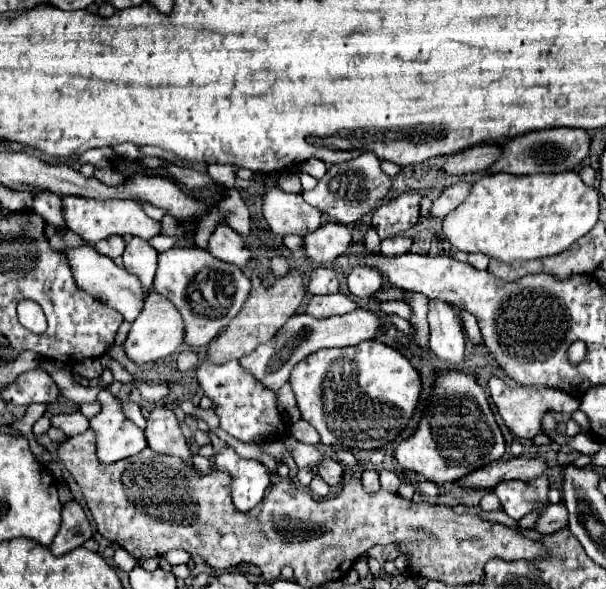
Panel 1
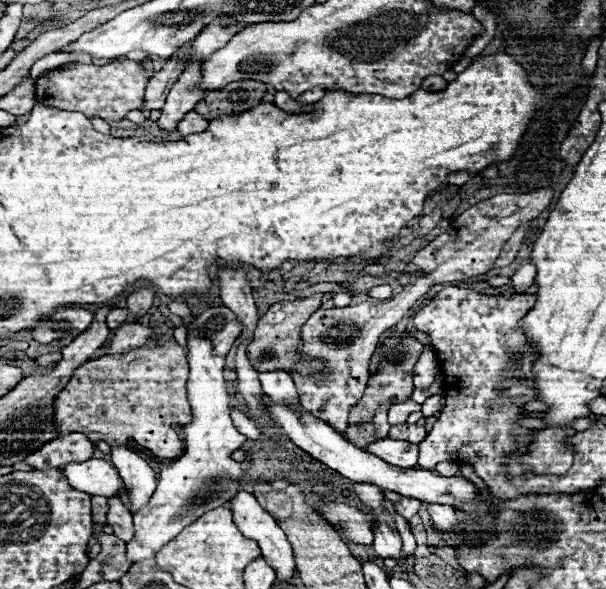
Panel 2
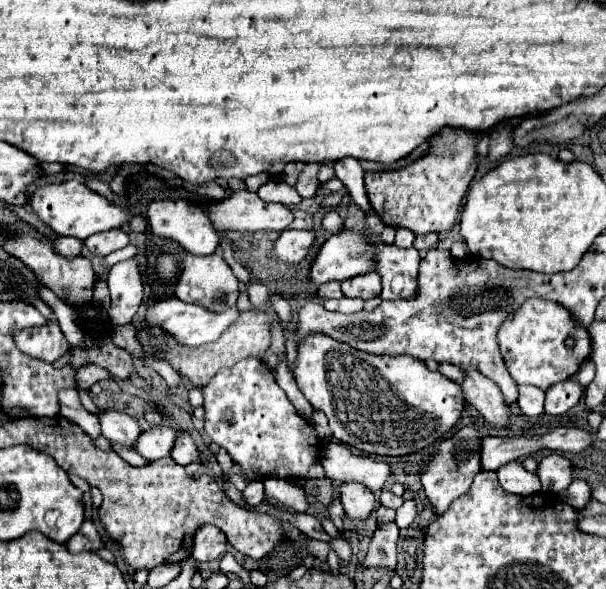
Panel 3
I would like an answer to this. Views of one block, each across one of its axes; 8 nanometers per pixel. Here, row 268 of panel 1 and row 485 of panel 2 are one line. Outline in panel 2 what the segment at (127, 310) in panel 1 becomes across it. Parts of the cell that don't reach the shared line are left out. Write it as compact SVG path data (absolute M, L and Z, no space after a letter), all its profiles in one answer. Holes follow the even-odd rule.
M90 458L86 462L70 462L64 466L68 482L90 496L120 496L126 494L126 486L118 476L118 470L100 458Z

